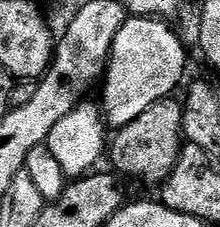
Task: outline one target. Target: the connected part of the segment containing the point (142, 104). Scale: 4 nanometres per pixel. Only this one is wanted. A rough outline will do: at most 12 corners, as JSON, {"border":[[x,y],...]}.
{"border":[[130,16],[100,88],[110,128],[170,98],[185,47],[165,23]]}

